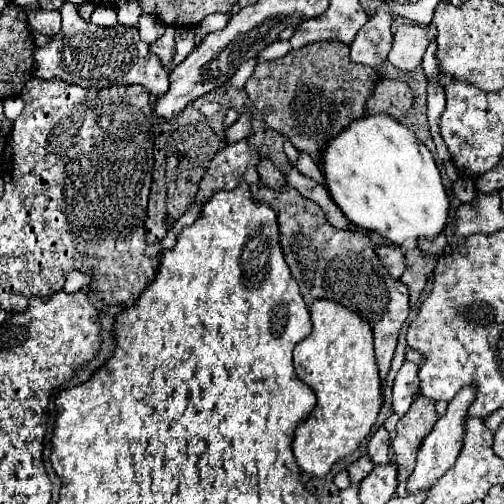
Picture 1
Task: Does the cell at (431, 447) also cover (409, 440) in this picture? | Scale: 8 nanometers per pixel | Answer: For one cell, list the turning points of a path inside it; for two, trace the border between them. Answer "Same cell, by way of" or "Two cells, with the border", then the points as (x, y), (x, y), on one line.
Two cells, with the border (406, 495), (405, 484), (415, 467), (418, 449), (425, 436), (428, 435), (436, 424), (439, 416)

